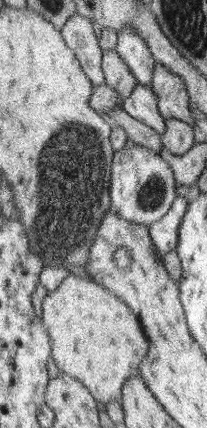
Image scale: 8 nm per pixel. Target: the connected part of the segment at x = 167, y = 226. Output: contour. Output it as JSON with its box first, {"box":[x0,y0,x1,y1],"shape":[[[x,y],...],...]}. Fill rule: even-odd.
{"box":[148,196,189,257],"shape":[[[189,196],[177,197],[170,206],[170,210],[160,220],[148,225],[150,241],[154,243],[158,256],[163,257],[178,246],[178,228],[188,205]]]}

